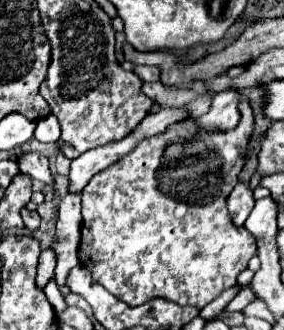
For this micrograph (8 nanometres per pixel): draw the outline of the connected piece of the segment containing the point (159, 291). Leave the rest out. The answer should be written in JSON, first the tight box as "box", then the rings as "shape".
{"box":[79,99,257,309],"shape":[[[241,99],[241,121],[233,131],[209,133],[195,123],[179,123],[167,131],[167,165],[159,163],[147,147],[135,147],[129,155],[97,173],[82,191],[83,225],[79,243],[80,263],[91,273],[93,281],[129,305],[165,297],[197,309],[203,309],[221,291],[233,287],[237,275],[247,269],[249,259],[257,255],[255,237],[247,229],[233,225],[225,205],[243,169],[251,131],[253,109],[249,99]]]}

